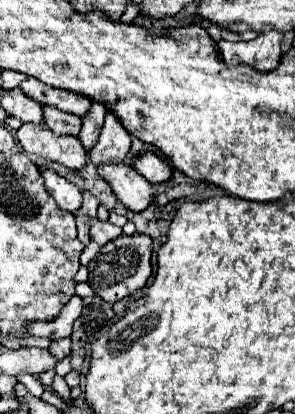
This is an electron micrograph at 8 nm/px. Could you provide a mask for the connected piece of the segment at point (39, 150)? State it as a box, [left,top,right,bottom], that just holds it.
[17,124,87,170]

